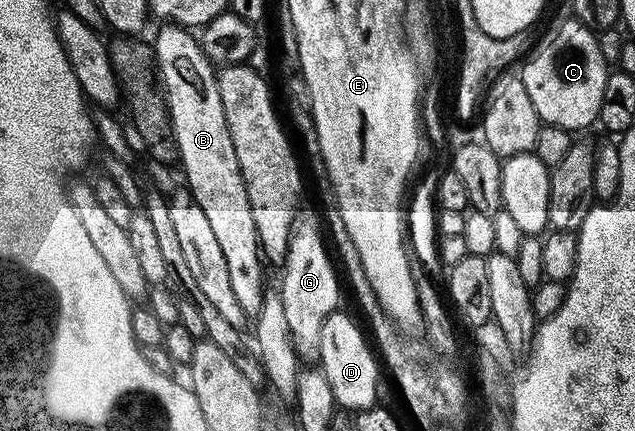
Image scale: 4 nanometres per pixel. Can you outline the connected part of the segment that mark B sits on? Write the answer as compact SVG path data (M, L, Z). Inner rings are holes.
M165 22L160 25L157 40L152 41L155 57L155 72L163 89L165 106L169 110L169 121L173 127L173 138L177 144L179 167L185 171L188 191L192 192L195 202L203 206L203 214L211 221L211 230L223 249L223 258L227 258L227 278L231 278L231 294L235 294L239 306L243 306L246 317L256 317L267 291L265 276L261 273L263 255L257 243L255 218L251 218L251 206L247 198L247 190L243 182L243 174L239 170L239 158L235 154L235 146L231 142L231 134L227 130L227 122L223 114L223 98L219 98L217 72L201 48L200 39L190 29L180 24Z

